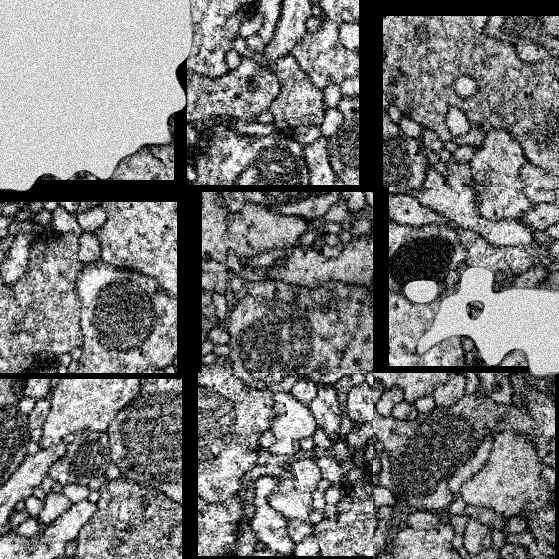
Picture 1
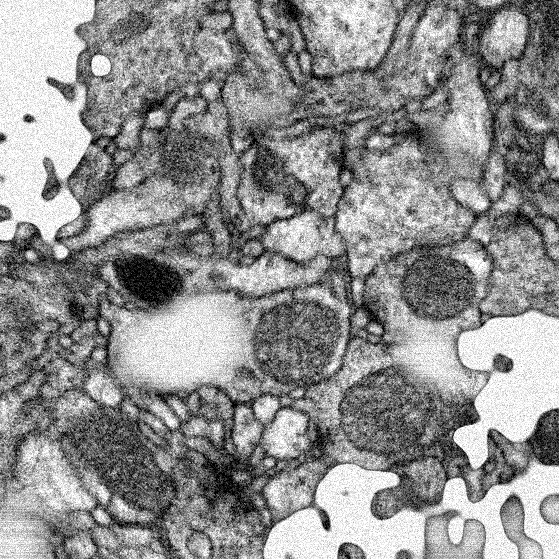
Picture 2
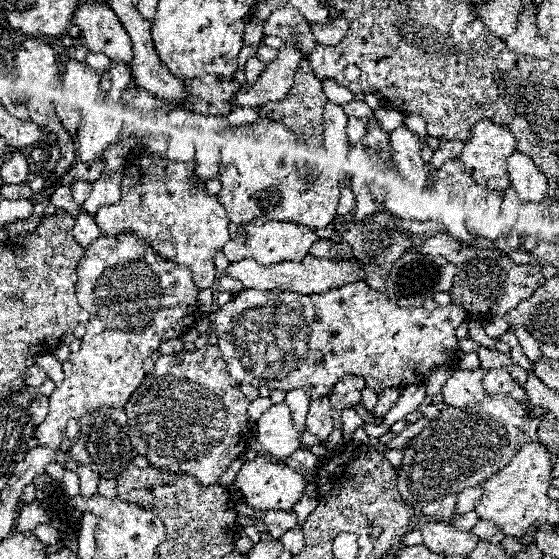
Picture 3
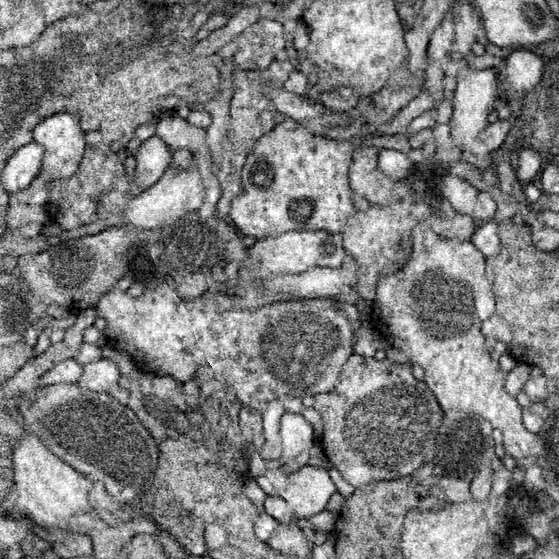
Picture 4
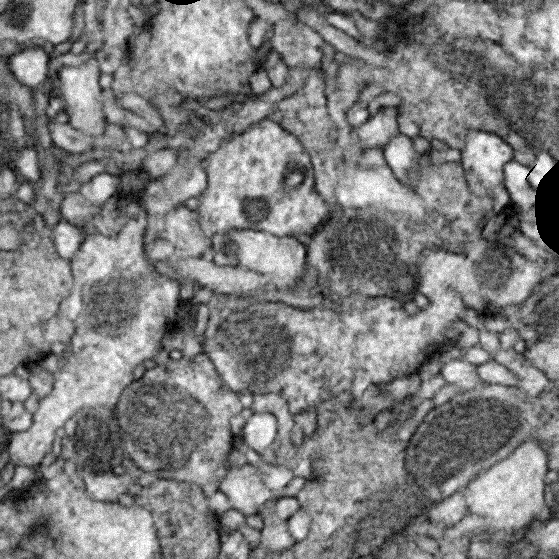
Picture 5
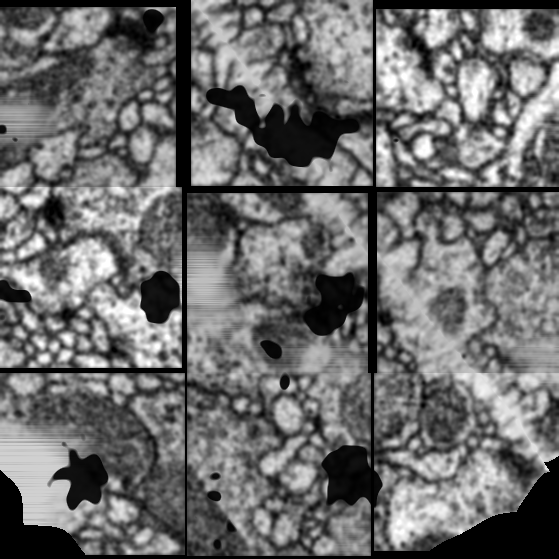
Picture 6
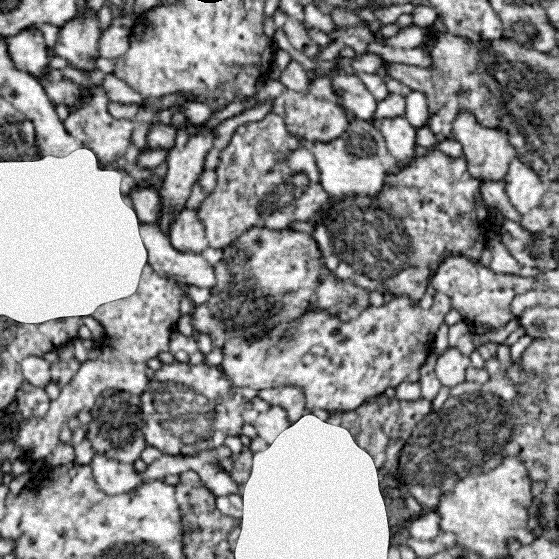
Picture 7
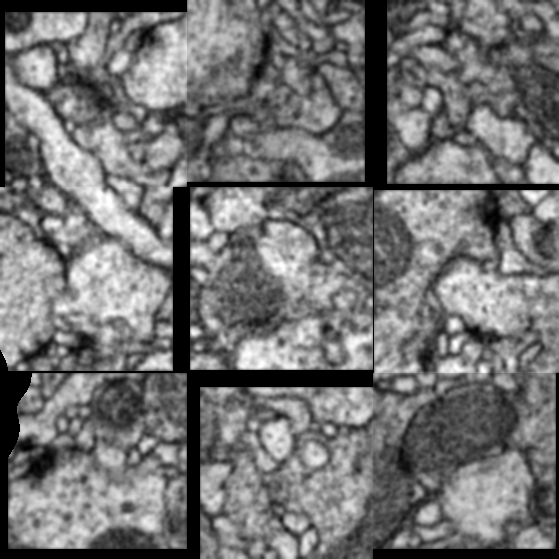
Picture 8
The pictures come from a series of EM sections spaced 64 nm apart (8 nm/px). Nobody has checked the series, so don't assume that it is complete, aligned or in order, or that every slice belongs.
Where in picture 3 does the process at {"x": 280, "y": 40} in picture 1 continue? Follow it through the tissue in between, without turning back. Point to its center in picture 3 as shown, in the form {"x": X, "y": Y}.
{"x": 278, "y": 80}

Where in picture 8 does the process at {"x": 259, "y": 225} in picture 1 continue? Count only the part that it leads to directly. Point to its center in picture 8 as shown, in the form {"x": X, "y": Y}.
{"x": 267, "y": 275}

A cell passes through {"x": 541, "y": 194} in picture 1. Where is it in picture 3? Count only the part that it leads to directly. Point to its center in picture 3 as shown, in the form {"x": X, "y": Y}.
{"x": 511, "y": 207}

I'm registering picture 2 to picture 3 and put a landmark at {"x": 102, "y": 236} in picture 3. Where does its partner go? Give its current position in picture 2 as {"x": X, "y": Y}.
{"x": 468, "y": 234}

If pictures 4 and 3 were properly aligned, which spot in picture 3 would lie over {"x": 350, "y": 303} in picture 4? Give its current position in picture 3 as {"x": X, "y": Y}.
{"x": 219, "y": 295}

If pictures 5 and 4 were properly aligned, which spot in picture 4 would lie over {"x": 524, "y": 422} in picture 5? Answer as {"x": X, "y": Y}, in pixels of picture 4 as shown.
{"x": 37, "y": 421}

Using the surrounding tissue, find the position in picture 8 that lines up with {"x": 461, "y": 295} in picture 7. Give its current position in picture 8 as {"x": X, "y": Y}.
{"x": 465, "y": 299}

